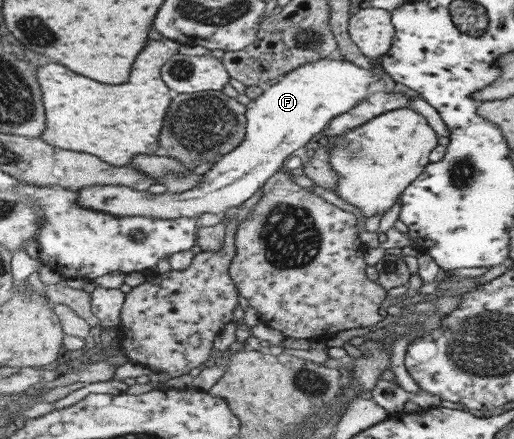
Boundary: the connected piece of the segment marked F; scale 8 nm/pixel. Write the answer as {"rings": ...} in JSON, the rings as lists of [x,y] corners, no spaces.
{"rings":[[[336,55],[288,72],[247,105],[248,123],[244,141],[205,172],[198,186],[181,195],[168,191],[155,195],[127,185],[97,184],[77,189],[78,201],[84,207],[122,217],[150,216],[167,220],[195,217],[199,220],[205,212],[222,217],[229,208],[239,208],[253,194],[257,194],[283,168],[295,150],[303,148],[319,132],[324,132],[336,116],[359,106],[368,97],[369,86],[381,78],[380,67],[383,68],[376,64],[375,70],[367,70]]]}

